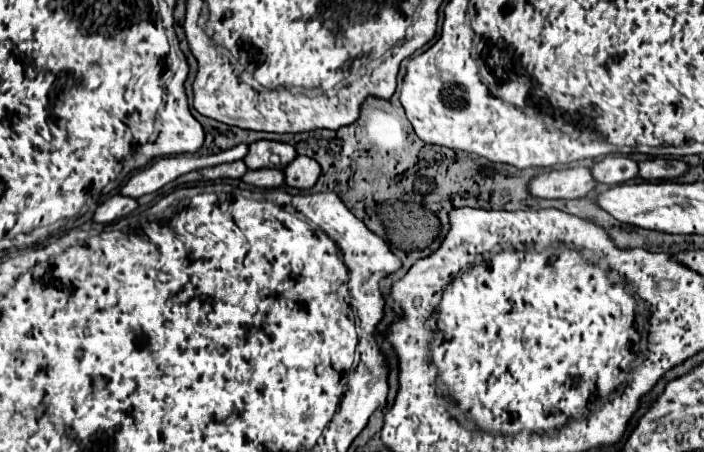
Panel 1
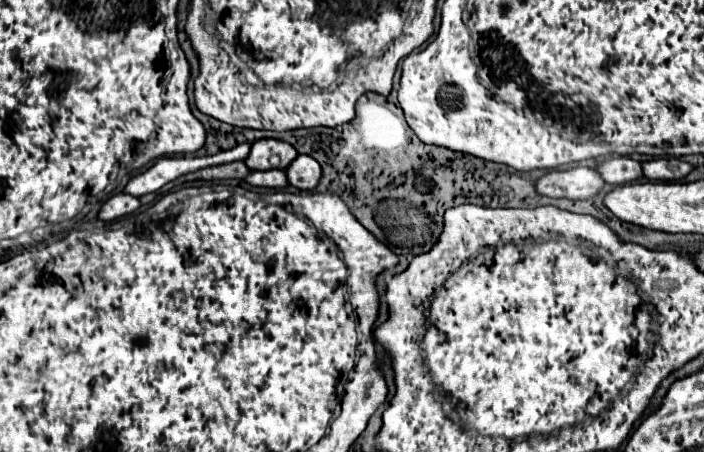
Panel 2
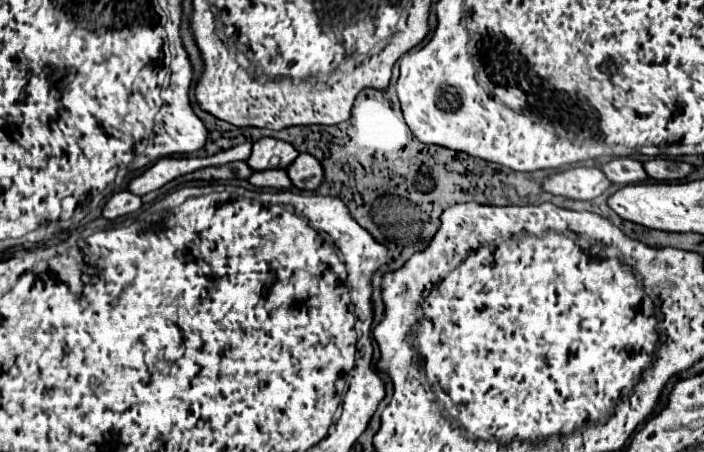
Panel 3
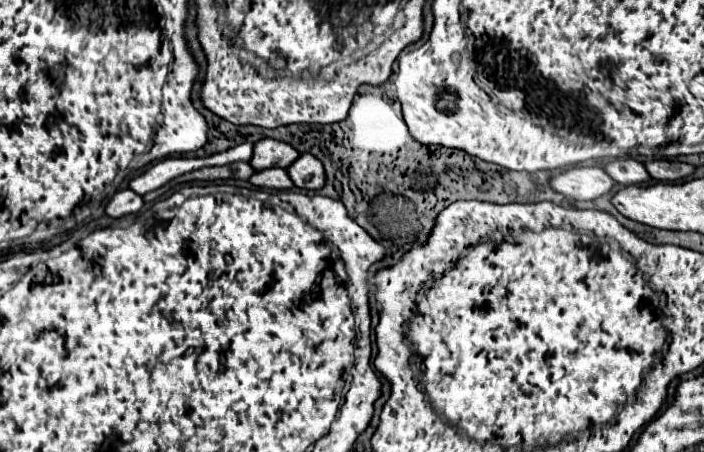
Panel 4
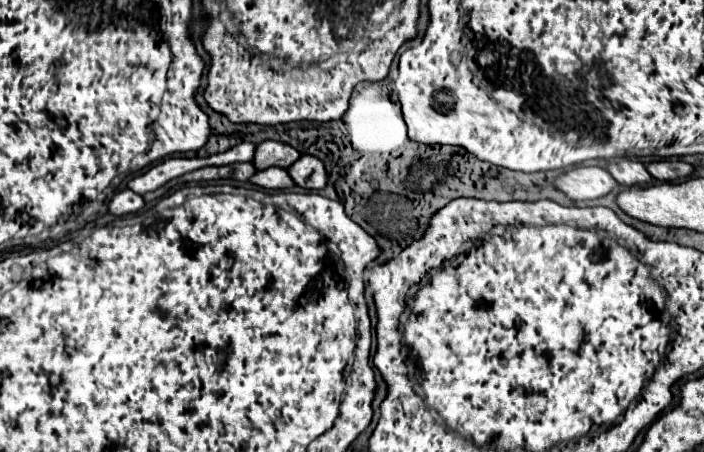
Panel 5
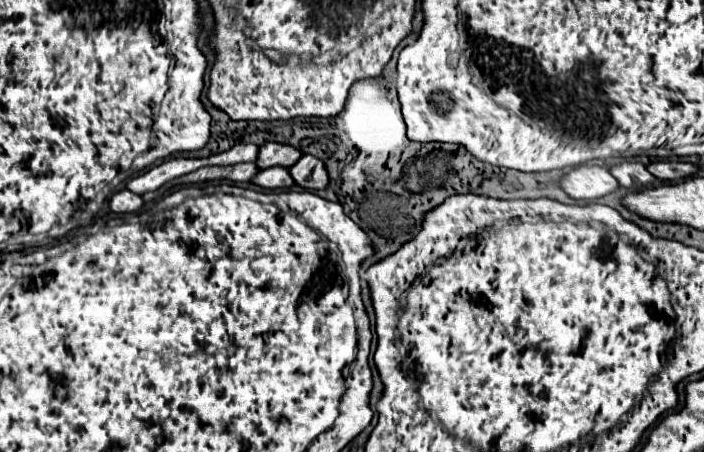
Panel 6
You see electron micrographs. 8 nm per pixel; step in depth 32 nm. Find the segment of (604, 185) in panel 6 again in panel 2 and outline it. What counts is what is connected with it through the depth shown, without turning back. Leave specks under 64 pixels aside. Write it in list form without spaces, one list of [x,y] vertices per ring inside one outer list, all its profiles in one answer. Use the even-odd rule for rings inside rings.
[[[570,168],[570,170],[552,170],[546,172],[536,184],[536,192],[550,198],[572,198],[584,200],[600,192],[606,182],[592,168]]]

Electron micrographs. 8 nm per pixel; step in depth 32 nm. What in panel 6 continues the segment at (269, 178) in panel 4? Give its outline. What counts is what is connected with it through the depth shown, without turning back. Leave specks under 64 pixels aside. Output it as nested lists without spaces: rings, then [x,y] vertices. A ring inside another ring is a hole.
[[[274,166],[274,168],[266,168],[266,170],[260,170],[258,176],[254,176],[252,180],[256,186],[260,188],[266,188],[266,190],[276,190],[276,188],[292,188],[294,186],[294,180],[290,176],[290,172],[286,168],[280,168],[280,166]]]

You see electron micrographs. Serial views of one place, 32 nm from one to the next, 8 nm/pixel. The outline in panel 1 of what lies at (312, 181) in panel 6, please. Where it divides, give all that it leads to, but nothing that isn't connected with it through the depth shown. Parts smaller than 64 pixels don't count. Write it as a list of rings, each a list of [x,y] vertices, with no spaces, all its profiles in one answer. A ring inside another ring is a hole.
[[[296,156],[294,162],[290,162],[284,168],[284,182],[290,188],[308,190],[316,184],[320,176],[320,164],[308,156]]]

